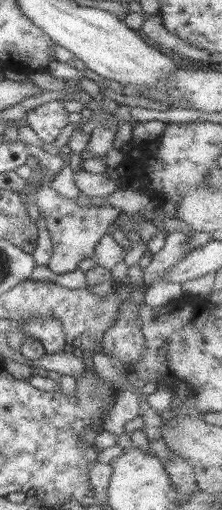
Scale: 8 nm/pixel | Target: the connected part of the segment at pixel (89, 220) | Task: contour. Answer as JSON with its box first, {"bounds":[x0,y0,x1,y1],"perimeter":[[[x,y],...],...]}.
{"bounds":[33,184,116,274],"perimeter":[[[48,184],[37,188],[33,195],[37,210],[43,215],[48,226],[49,237],[52,243],[52,254],[46,266],[56,274],[67,273],[78,269],[78,262],[94,255],[94,248],[100,237],[105,234],[106,228],[116,220],[116,209],[111,206],[82,206],[74,199],[59,196]]]}

